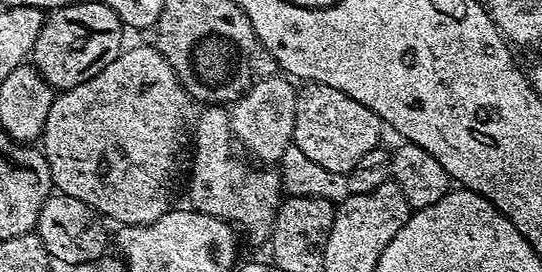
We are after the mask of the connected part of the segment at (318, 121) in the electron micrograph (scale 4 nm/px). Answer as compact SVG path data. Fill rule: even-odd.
M307 83L304 88L297 94L293 143L314 164L347 176L360 157L365 157L369 149L380 146L382 139L379 138L385 132L385 124L368 107L361 105L361 101L353 101L353 97L341 93L341 89L320 83Z

